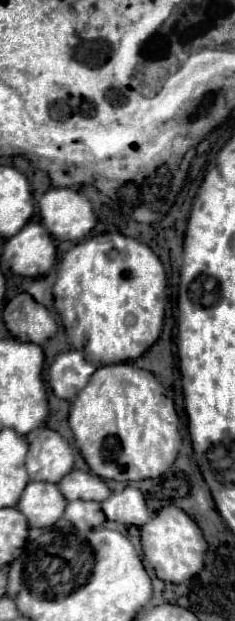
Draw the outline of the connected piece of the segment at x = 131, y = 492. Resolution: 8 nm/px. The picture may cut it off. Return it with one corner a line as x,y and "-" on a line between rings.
126,486
122,492
106,498
102,502
102,510
104,510
108,520
120,522
120,524
142,526
150,518
142,492
138,488
132,488
132,486

